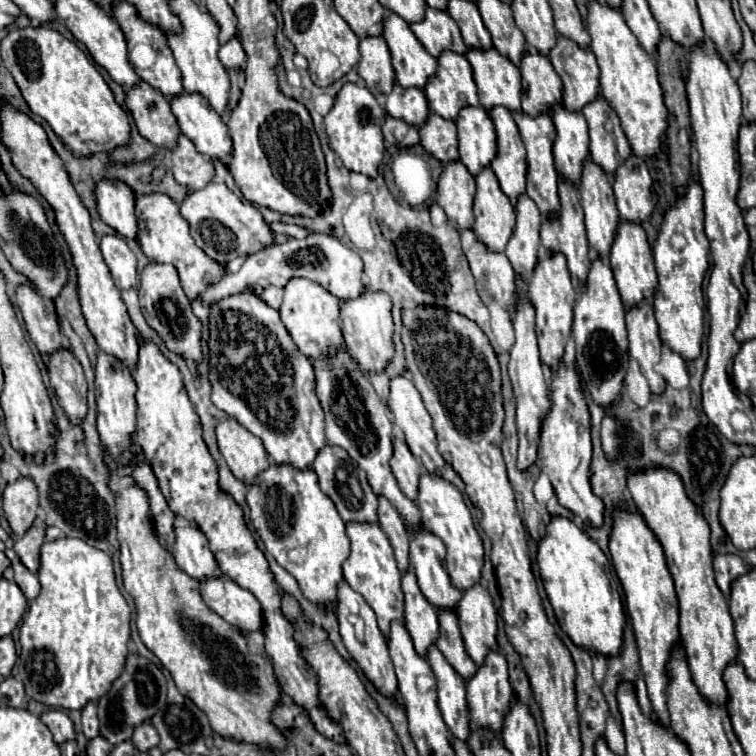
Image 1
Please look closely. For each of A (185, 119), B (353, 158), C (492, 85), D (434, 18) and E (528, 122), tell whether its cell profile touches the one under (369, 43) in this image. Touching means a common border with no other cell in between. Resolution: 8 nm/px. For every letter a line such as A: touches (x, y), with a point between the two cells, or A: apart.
A: apart
B: touches (367, 87)
C: apart
D: apart
E: apart

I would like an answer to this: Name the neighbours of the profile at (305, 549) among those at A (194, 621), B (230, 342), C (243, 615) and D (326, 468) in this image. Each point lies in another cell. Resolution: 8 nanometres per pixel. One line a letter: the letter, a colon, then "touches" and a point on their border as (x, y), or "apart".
A: apart
B: touches (290, 465)
C: apart
D: touches (328, 496)

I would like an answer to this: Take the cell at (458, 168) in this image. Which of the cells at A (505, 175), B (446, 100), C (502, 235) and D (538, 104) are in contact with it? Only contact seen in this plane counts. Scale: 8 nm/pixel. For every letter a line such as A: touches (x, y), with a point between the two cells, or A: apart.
A: apart
B: apart
C: touches (473, 201)
D: apart

